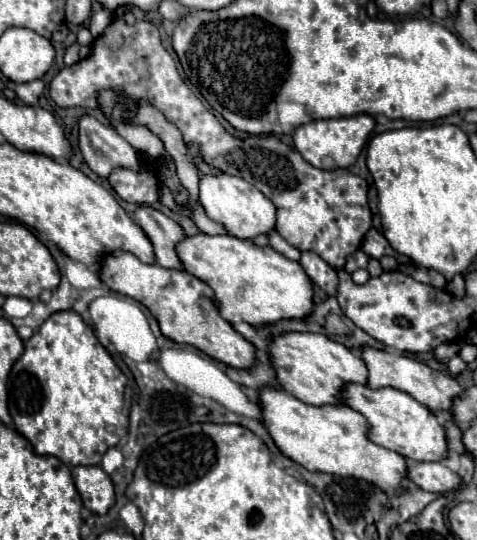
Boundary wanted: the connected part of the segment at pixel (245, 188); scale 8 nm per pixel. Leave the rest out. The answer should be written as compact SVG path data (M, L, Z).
M227 173L203 175L199 181L199 201L205 207L209 219L223 223L233 237L251 239L275 229L275 205L241 177L233 177Z

